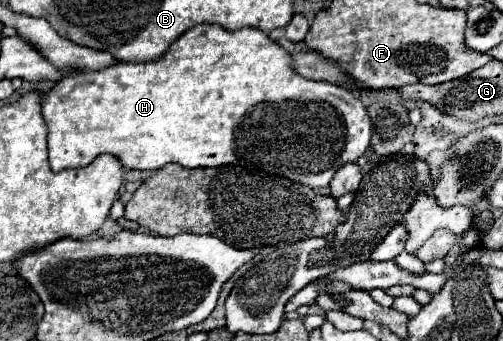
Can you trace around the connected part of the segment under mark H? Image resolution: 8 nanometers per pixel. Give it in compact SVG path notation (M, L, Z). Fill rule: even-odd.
M200 24L192 30L188 30L182 38L178 38L160 60L156 62L140 62L140 64L118 64L112 68L104 68L98 72L82 72L82 74L72 74L68 78L62 78L60 82L54 84L54 88L46 94L44 104L42 104L42 116L48 126L48 146L52 148L50 152L50 166L54 172L66 170L66 168L76 168L76 166L86 166L90 164L98 154L112 154L120 158L122 166L126 168L136 168L136 170L160 170L168 162L178 162L182 166L192 166L192 168L208 168L208 166L222 166L222 164L252 164L252 168L260 168L260 172L276 174L282 178L288 178L292 182L310 186L310 188L324 188L330 184L334 174L348 162L356 162L370 146L370 136L372 136L372 122L370 116L360 102L360 98L336 84L328 84L322 80L308 80L302 78L294 66L292 66L292 56L274 40L270 40L262 30L258 28L242 28L236 32L228 32L220 28L218 24Z

